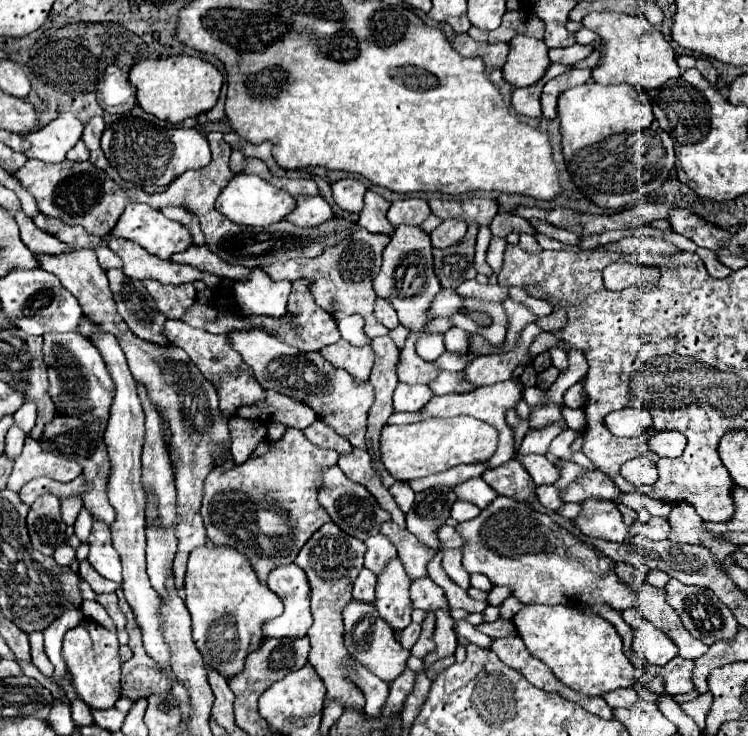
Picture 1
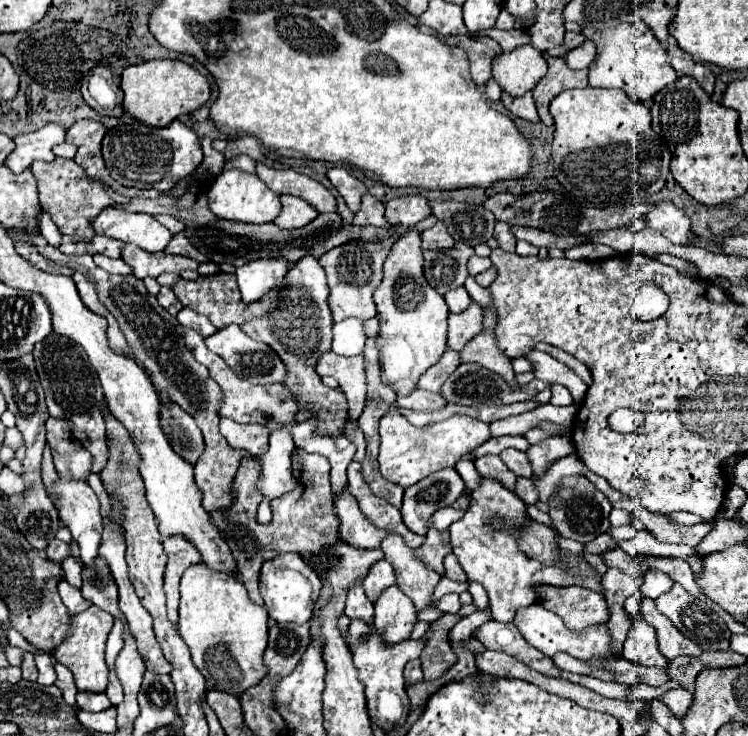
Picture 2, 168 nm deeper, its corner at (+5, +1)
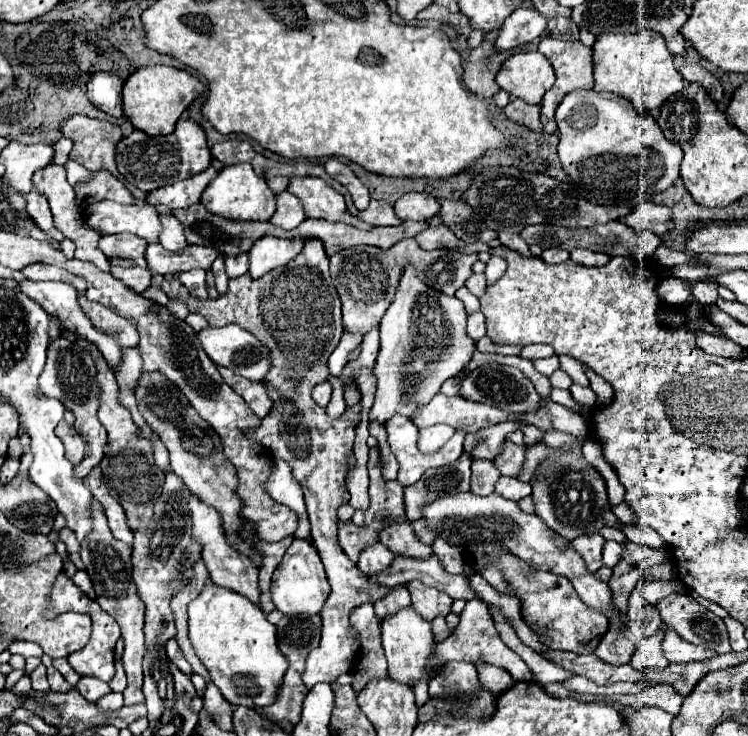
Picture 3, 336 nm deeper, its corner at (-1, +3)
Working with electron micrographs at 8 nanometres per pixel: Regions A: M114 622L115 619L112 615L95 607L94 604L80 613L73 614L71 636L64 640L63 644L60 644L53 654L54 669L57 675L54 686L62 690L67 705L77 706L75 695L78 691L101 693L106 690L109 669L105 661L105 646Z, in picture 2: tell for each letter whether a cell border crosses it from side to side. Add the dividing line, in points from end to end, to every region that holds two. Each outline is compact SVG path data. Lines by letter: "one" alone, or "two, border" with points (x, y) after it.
A: two, border (55, 662), (60, 662), (69, 670), (74, 679), (74, 684), (79, 690)

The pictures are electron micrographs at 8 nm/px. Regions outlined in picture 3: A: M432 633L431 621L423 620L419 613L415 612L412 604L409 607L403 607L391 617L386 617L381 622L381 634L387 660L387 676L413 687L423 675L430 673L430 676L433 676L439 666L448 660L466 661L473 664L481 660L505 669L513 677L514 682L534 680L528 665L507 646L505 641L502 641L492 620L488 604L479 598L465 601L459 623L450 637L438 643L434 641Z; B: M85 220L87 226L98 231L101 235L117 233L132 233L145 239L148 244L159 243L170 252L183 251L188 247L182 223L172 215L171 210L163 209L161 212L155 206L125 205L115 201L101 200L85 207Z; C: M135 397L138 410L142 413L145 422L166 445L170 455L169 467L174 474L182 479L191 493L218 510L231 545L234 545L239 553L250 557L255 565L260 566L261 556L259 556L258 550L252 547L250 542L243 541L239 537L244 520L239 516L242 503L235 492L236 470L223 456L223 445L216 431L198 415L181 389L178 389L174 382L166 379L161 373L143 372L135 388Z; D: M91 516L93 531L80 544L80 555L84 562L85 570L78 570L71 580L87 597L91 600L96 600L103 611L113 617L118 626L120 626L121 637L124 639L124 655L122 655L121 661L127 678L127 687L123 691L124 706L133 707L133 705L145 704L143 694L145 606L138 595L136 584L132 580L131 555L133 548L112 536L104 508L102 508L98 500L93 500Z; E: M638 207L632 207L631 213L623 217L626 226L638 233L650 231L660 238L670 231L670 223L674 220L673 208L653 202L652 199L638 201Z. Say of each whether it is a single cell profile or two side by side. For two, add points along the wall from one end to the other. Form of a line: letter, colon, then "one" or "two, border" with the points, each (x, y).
A: two, border (435, 642), (431, 652), (426, 657), (426, 661), (431, 668), (438, 666)
B: two, border (159, 212), (158, 216), (161, 223), (159, 241)
C: one
D: two, border (85, 569), (92, 585), (95, 599)
E: one

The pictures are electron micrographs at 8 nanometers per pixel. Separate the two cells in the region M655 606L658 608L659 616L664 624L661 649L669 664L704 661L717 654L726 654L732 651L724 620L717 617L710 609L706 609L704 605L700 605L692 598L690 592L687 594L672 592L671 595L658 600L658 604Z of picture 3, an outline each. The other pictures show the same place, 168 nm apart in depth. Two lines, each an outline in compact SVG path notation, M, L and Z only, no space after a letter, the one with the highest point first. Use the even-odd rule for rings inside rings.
M672 592L671 595L658 600L658 604L655 606L658 608L663 624L669 628L674 628L683 640L693 645L702 645L702 648L711 649L716 654L726 654L732 651L728 629L724 620L717 617L710 609L706 609L704 605L700 605L698 601L692 598L690 592L687 594Z
M665 625L662 628L664 638L661 643L661 649L669 664L704 661L717 655L711 649L702 648L702 645L693 645L683 640L678 636L678 632L675 632L674 628L669 628Z

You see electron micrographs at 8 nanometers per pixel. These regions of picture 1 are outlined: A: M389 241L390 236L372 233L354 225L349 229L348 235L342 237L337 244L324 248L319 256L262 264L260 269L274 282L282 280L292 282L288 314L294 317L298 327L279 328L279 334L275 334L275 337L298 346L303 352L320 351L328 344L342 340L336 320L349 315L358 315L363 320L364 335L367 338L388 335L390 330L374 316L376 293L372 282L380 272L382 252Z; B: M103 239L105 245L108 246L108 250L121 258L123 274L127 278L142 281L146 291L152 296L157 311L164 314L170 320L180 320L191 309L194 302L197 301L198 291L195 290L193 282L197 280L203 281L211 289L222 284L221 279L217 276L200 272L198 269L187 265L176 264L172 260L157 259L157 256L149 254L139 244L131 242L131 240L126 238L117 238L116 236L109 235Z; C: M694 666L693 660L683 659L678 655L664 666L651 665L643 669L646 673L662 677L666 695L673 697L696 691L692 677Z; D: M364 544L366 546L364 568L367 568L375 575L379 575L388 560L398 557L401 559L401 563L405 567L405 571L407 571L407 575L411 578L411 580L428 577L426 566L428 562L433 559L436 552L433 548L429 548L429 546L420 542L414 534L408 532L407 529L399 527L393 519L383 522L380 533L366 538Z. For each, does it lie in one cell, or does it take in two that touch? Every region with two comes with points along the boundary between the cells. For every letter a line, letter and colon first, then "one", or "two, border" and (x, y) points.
A: two, border (292, 283), (297, 278), (304, 279), (314, 301), (336, 319)
B: two, border (142, 281), (145, 278), (151, 278), (173, 285), (179, 285), (188, 281), (192, 282)
C: one
D: two, border (379, 533), (388, 538), (396, 549), (398, 556)

